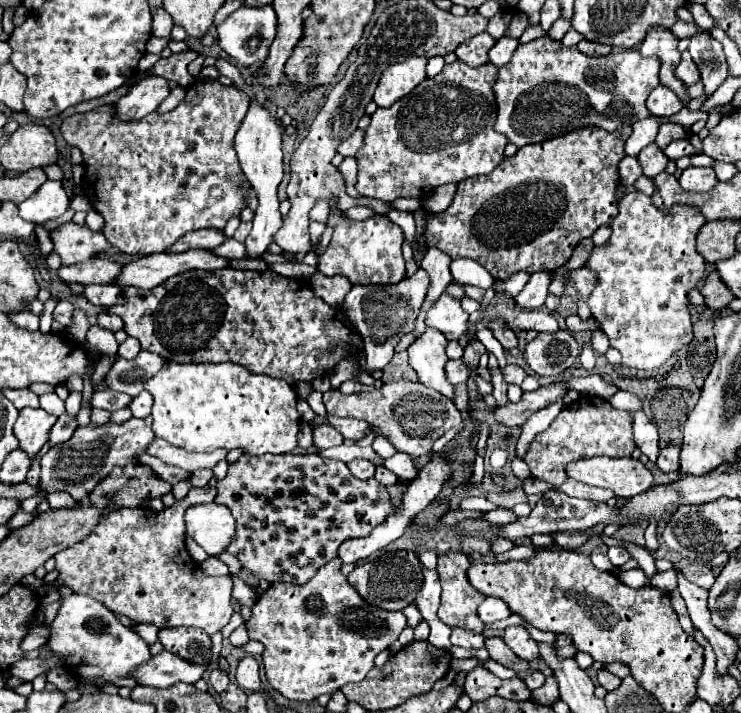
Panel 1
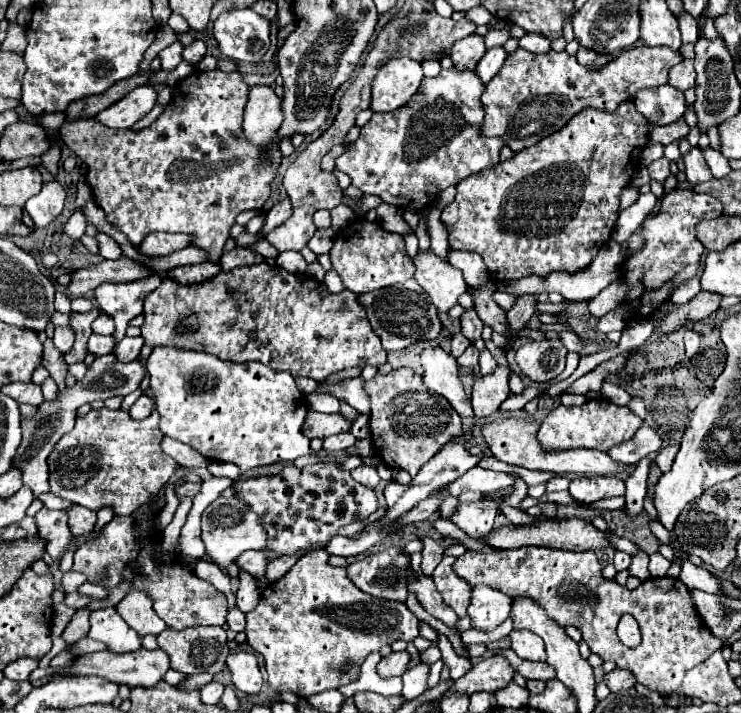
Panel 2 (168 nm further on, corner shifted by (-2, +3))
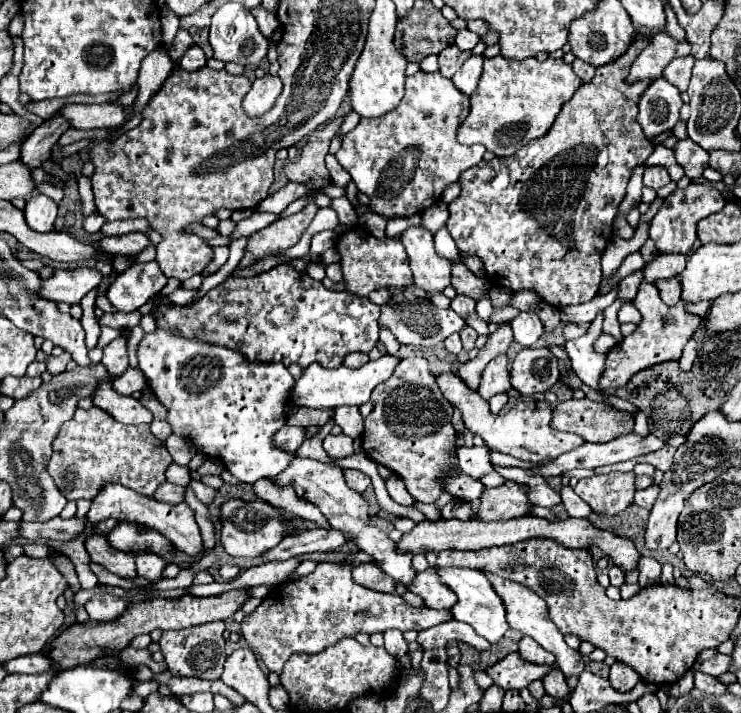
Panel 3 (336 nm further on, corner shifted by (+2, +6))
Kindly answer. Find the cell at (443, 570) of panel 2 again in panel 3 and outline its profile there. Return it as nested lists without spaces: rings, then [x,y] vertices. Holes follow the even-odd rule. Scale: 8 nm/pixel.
[[[434,568],[418,572],[414,576],[414,584],[410,584],[408,590],[414,592],[414,594],[418,594],[424,600],[426,608],[450,610],[456,604],[454,592],[440,582],[440,578],[438,578],[438,574],[436,574]]]

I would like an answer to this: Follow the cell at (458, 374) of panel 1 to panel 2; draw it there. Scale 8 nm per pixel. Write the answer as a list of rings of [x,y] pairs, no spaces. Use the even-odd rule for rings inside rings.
[[[470,345],[470,347],[462,353],[462,357],[458,357],[458,365],[460,365],[462,369],[472,369],[474,365],[478,365],[478,349],[476,349],[474,345]]]

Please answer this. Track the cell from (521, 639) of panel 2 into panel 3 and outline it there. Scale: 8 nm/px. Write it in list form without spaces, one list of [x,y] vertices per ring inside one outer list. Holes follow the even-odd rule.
[[[528,636],[522,638],[518,652],[526,662],[534,662],[534,664],[554,664],[556,662],[554,654],[544,650],[536,640],[530,640]]]

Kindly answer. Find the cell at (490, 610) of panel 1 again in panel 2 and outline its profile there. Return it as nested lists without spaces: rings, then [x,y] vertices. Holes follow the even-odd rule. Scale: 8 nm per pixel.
[[[478,585],[472,591],[472,601],[468,607],[468,615],[476,629],[488,631],[498,627],[512,609],[512,599],[492,587]]]

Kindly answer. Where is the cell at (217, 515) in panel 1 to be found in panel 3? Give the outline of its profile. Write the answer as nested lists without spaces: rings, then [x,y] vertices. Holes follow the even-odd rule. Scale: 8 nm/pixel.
[[[232,500],[222,506],[222,546],[230,556],[244,556],[244,558],[256,558],[268,552],[270,548],[278,546],[282,538],[290,536],[298,528],[292,524],[292,518],[288,518],[280,508],[254,500],[254,502],[242,502]]]

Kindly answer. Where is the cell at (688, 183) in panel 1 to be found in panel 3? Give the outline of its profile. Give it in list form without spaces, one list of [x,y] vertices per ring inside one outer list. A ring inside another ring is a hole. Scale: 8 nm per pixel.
[[[678,140],[672,148],[676,154],[676,162],[684,168],[686,176],[690,180],[696,180],[702,176],[702,172],[708,168],[708,152],[700,148],[694,140]]]

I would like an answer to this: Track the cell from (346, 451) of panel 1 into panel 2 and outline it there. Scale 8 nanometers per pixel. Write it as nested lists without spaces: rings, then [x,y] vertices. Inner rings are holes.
[[[154,347],[146,367],[160,413],[160,431],[212,461],[230,461],[242,471],[250,471],[276,461],[294,461],[302,455],[332,457],[340,463],[350,457],[344,449],[320,449],[318,453],[310,449],[306,435],[302,435],[308,407],[290,373],[272,371],[260,361],[230,363],[210,353],[176,347]]]

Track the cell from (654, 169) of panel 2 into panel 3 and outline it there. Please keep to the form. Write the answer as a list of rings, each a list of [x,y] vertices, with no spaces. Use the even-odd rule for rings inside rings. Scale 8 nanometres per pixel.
[[[660,166],[646,168],[646,172],[644,172],[644,186],[658,190],[658,188],[662,188],[666,184],[670,184],[670,176],[668,176],[666,168],[660,168]]]

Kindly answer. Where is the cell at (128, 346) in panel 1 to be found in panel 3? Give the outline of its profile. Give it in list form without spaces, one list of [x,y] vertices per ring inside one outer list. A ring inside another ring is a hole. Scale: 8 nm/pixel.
[[[124,336],[112,340],[104,348],[102,364],[106,366],[106,372],[110,372],[112,378],[118,378],[118,376],[122,376],[126,372],[126,368],[128,368],[128,346],[126,346]]]

